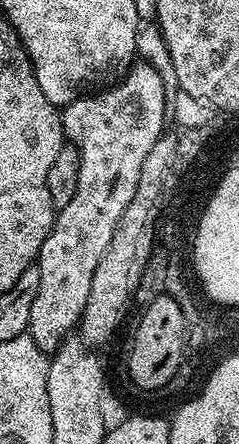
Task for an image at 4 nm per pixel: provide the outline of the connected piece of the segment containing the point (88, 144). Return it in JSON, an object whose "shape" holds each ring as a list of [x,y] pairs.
{"shape":[[[138,60],[119,81],[97,92],[83,94],[81,98],[61,107],[60,113],[63,135],[78,147],[80,172],[72,200],[68,200],[68,204],[64,204],[64,208],[55,213],[52,228],[36,259],[40,288],[36,288],[36,300],[32,300],[28,333],[45,352],[57,350],[71,337],[84,312],[84,304],[88,304],[88,291],[92,288],[96,264],[100,264],[100,256],[104,256],[108,244],[112,244],[112,236],[116,232],[120,216],[124,216],[124,208],[128,208],[128,204],[132,204],[132,196],[136,196],[140,184],[140,168],[144,168],[144,160],[148,152],[152,152],[152,144],[156,144],[156,140],[164,132],[165,126],[162,125],[166,122],[166,114],[168,118],[166,82],[156,67]]]}

